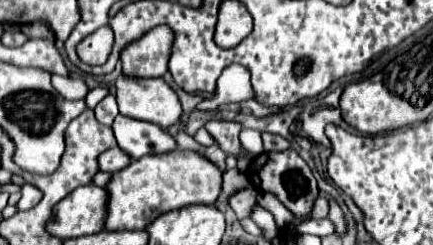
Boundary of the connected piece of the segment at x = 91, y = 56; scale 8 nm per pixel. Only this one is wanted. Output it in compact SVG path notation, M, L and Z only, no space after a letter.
M103 26L79 42L77 54L85 64L105 64L111 46L113 46L113 32L111 28Z

